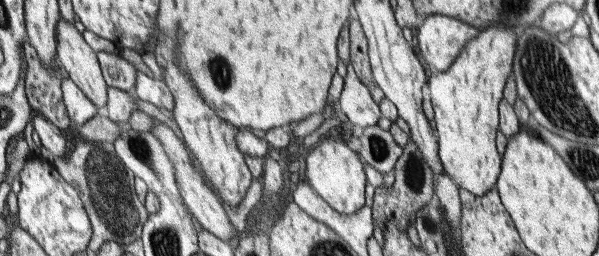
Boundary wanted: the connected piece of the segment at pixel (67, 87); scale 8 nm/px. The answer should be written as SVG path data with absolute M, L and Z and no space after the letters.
M63 74L63 80L61 80L61 94L63 94L63 104L65 104L65 110L67 110L67 116L73 122L85 124L89 118L95 116L95 104L65 74Z

